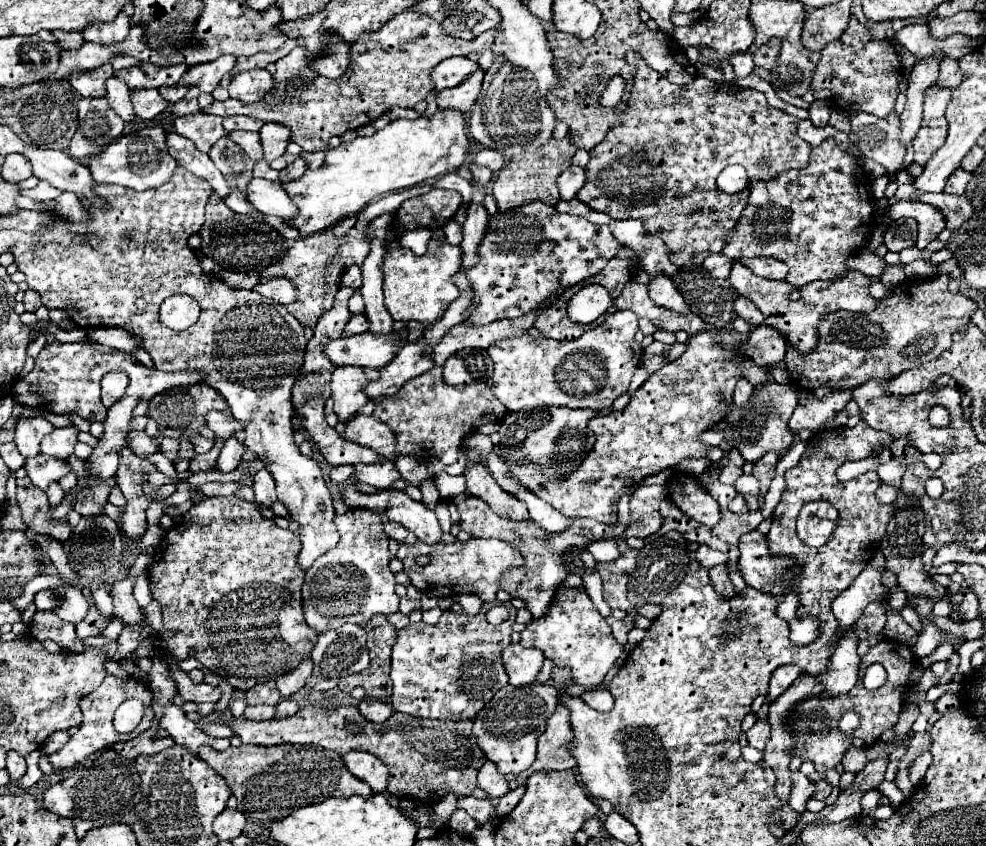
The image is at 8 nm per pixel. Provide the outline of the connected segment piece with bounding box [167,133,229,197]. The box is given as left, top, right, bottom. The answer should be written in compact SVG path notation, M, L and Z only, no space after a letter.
M177 133L167 135L167 147L181 167L191 171L193 175L207 179L217 195L221 195L221 197L227 195L227 191L229 191L227 181L223 179L221 171L211 163L211 157L207 153L201 153L189 139L185 139Z

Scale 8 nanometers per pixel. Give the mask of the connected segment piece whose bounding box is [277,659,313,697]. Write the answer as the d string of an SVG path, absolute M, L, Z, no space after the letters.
M305 659L299 669L291 671L291 673L287 673L287 675L281 675L281 677L277 679L277 689L279 689L281 697L291 697L291 695L295 695L295 693L305 685L305 681L309 679L311 669L313 669L311 659Z

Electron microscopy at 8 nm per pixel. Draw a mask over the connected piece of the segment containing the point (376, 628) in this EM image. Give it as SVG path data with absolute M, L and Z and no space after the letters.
M373 615L373 619L365 625L367 631L367 647L371 655L371 663L365 671L343 677L339 683L339 689L343 693L351 693L355 687L363 687L369 697L373 699L385 699L391 697L391 647L397 639L395 627L387 621L385 615Z

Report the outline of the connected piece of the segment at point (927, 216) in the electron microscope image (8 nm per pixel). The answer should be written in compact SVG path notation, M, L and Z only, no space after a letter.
M897 201L889 213L893 219L897 217L913 217L919 223L919 239L917 249L925 249L937 235L945 229L945 215L927 203L913 201Z

